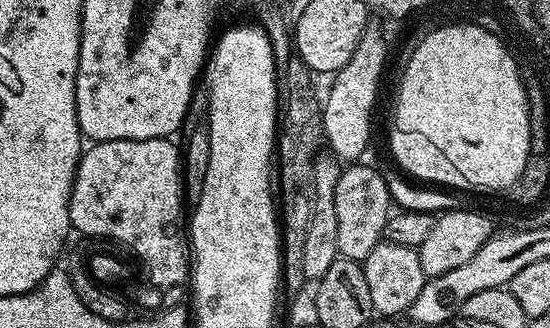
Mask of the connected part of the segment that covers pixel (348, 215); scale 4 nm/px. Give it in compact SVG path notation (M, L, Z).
M347 164L339 181L336 182L338 255L359 263L365 261L368 255L372 255L372 247L376 247L379 241L383 240L385 224L392 214L392 200L387 178L380 170L362 164Z

